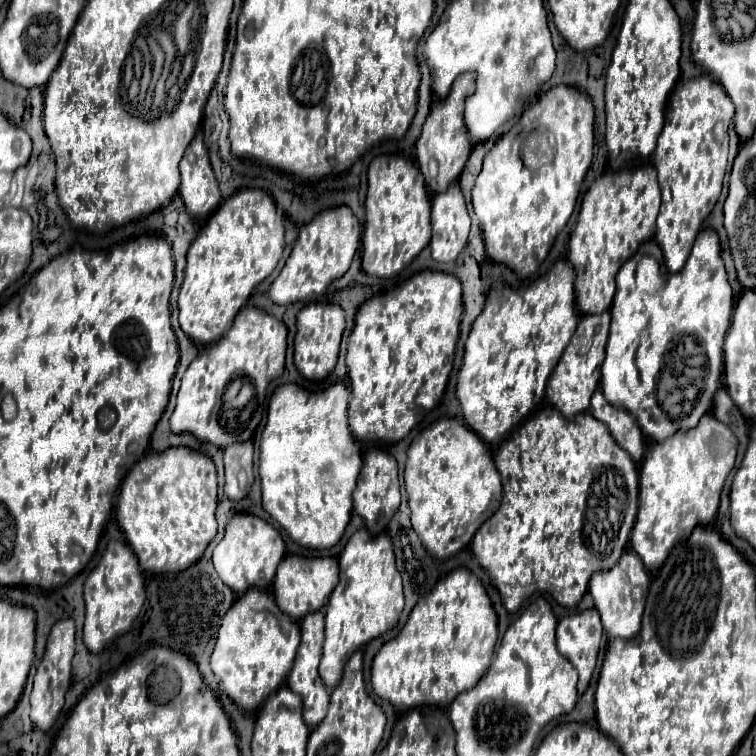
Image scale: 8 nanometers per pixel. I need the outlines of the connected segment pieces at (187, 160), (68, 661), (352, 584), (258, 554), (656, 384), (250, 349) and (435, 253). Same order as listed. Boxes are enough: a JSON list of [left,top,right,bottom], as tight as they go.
[[178,132,222,218],[30,618,74,732],[318,528,404,688],[212,514,286,596],[600,230,734,442],[170,304,286,448],[432,184,470,262]]

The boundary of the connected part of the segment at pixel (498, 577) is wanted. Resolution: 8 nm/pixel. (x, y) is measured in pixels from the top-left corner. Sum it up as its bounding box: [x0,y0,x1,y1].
[474,408,638,612]

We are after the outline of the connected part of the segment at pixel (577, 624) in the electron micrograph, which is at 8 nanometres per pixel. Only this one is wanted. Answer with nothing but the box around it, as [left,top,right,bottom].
[558,608,604,694]

